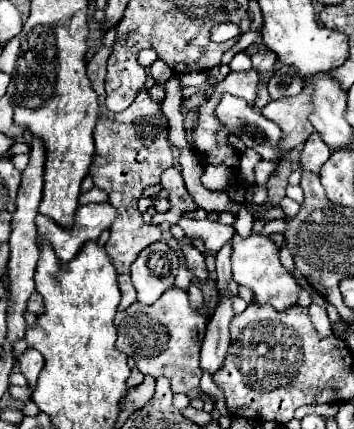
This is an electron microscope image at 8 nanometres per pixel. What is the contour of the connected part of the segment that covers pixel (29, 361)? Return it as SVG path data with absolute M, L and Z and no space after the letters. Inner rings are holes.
M26 348L24 354L18 358L18 362L20 362L20 372L26 376L30 388L34 388L34 384L38 380L38 374L40 374L40 370L44 366L42 354L38 350L34 350L34 348Z

